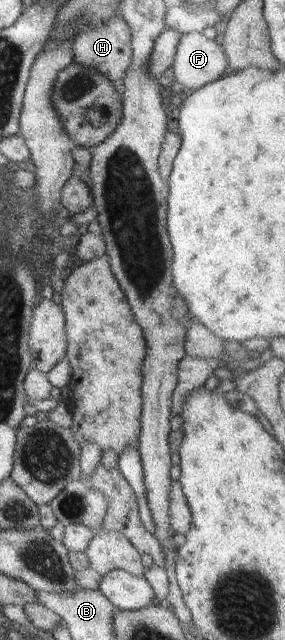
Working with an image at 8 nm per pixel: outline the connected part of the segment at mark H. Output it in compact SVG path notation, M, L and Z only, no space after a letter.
M120 16L112 17L107 23L91 25L88 29L80 31L72 42L73 62L99 72L116 86L118 81L125 78L127 70L131 67L131 40L131 28L126 21Z

